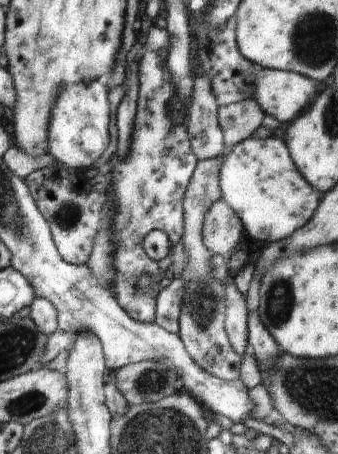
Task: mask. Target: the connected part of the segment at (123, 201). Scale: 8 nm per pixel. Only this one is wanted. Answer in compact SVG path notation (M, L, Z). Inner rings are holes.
M153 25L147 33L147 41L140 53L142 59L141 93L139 113L136 121L133 151L128 158L122 158L113 173L113 188L118 214L115 218L117 241L117 289L114 294L122 306L140 322L153 323L157 316L157 297L162 291L158 283L162 273L172 267L171 255L164 260L153 261L143 249L145 237L154 230L166 233L171 246L184 238L184 198L196 168L200 164L192 149L192 137L186 133L186 125L172 129L166 117L166 105L173 98L174 87L170 83L168 58L172 49L172 37L167 29ZM149 274L153 283L148 290L141 289L141 279Z

